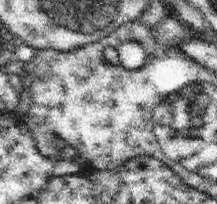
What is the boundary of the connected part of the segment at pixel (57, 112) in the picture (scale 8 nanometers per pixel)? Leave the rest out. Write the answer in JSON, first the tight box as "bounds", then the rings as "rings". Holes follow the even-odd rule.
{"bounds":[20,20,201,169],"rings":[[[133,20],[126,21],[97,42],[73,47],[68,51],[58,51],[53,47],[47,47],[45,50],[36,49],[34,60],[25,63],[23,73],[20,75],[23,85],[31,92],[30,108],[23,121],[31,129],[37,141],[37,149],[43,156],[51,159],[61,159],[57,152],[59,142],[70,144],[77,154],[83,156],[87,166],[97,169],[116,169],[123,161],[137,155],[145,155],[145,148],[147,156],[163,160],[161,146],[153,134],[155,123],[153,108],[161,101],[168,101],[172,94],[179,94],[182,88],[192,82],[197,83],[201,78],[199,68],[201,65],[177,46],[159,43],[145,24]],[[127,41],[140,42],[146,50],[145,65],[133,71],[127,71],[121,64],[119,66],[107,64],[103,57],[103,50],[107,46],[117,48]]]}

